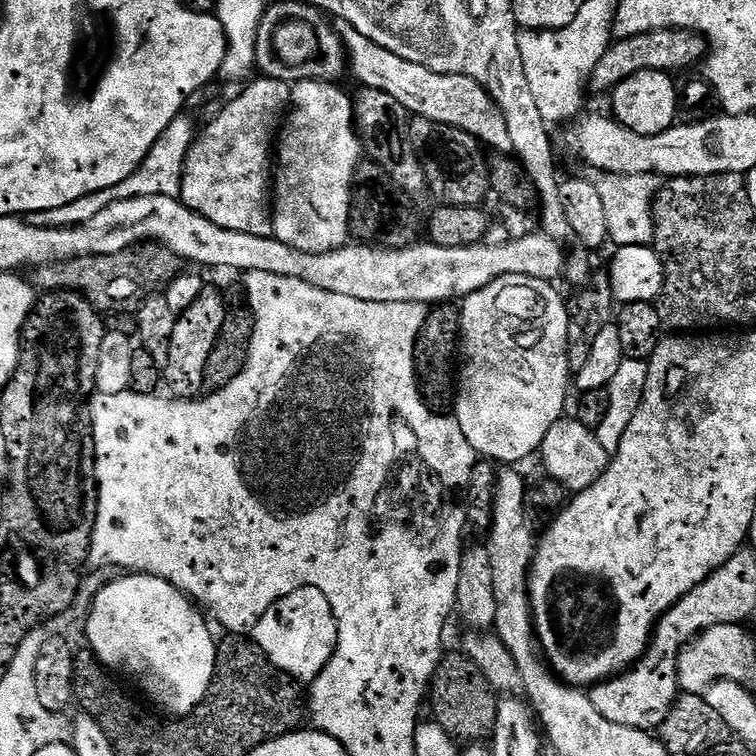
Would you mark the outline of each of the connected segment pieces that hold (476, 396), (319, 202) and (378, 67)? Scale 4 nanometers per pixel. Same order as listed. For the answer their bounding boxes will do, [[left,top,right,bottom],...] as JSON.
[[454,274,570,466],[274,80,362,254],[342,30,512,153]]

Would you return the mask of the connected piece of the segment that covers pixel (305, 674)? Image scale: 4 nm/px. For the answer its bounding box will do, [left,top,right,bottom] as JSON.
[250,588,340,686]

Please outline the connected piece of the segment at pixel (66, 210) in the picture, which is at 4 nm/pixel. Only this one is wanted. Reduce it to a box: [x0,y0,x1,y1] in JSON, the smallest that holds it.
[30,114,198,228]

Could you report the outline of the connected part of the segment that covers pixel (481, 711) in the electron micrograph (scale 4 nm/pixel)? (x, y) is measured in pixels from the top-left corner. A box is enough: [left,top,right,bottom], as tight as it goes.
[430,655,500,742]

